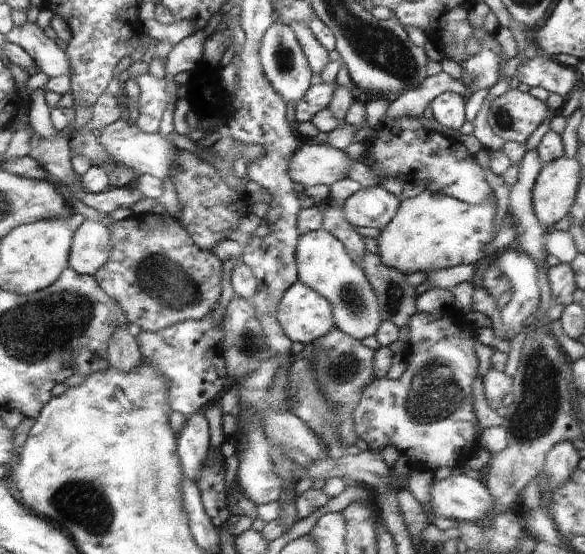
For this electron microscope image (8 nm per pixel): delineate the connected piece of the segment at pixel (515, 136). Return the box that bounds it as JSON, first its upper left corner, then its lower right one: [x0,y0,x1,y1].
[488,88,547,143]

